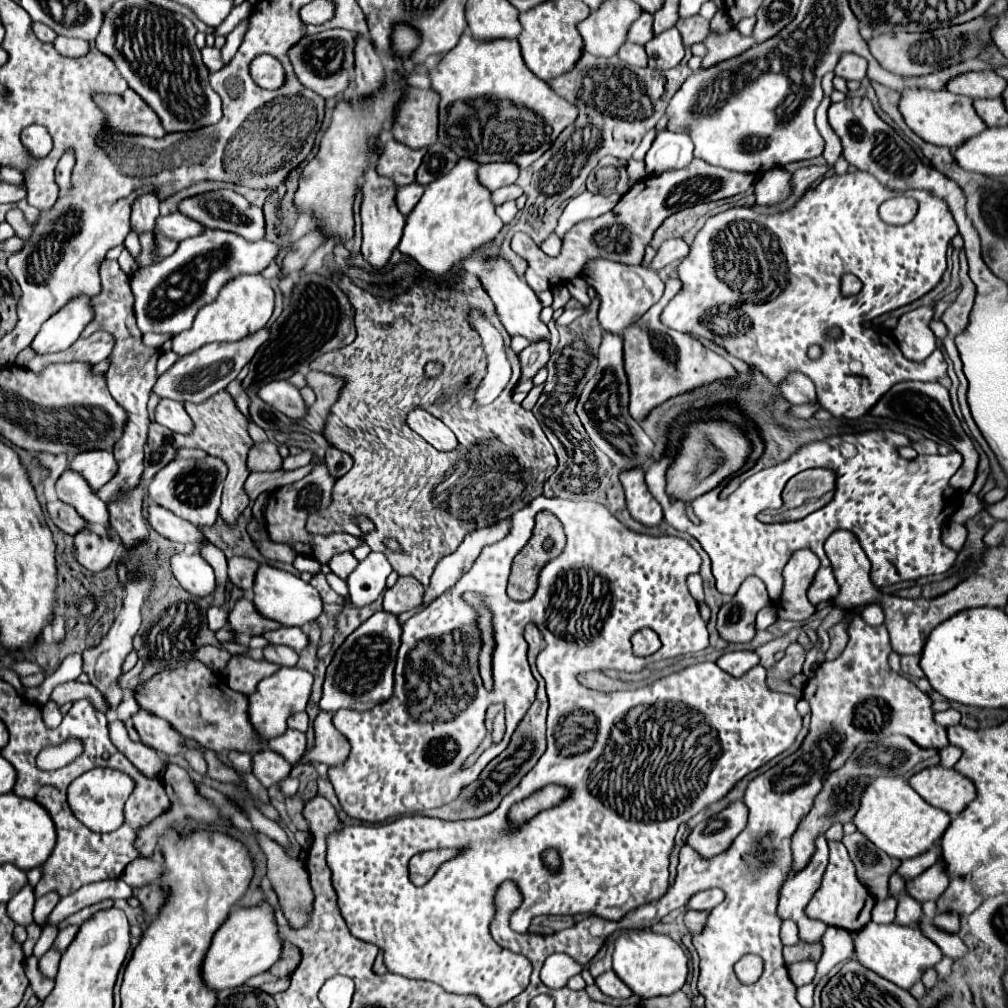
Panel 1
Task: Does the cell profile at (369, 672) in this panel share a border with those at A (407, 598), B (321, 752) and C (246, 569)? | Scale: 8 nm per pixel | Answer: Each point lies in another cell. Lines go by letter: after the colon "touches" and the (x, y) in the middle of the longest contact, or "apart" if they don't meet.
A: touches (390, 613)
B: touches (327, 711)
C: apart

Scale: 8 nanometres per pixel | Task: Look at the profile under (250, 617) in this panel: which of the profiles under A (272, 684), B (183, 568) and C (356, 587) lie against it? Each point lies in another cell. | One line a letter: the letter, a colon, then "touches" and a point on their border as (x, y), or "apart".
A: apart
B: apart
C: apart

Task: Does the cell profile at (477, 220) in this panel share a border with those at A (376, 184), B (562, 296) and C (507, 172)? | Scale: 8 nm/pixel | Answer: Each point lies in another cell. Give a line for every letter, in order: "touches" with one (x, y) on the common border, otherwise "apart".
A: touches (402, 232)
B: apart
C: touches (480, 181)

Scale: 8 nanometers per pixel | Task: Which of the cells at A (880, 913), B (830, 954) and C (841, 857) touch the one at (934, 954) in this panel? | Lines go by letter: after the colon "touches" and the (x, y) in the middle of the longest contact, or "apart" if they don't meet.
A: touches (882, 923)
B: touches (853, 947)
C: touches (863, 926)

